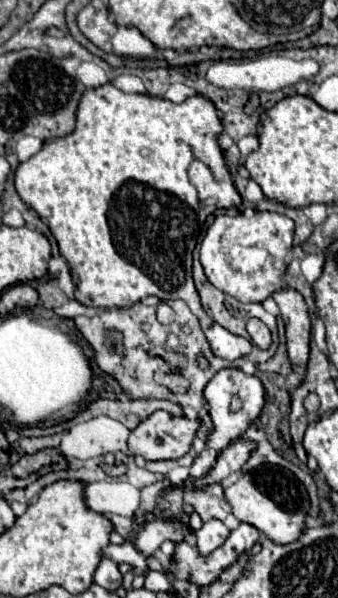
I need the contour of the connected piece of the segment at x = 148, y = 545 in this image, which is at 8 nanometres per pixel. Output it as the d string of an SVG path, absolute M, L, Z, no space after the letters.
M151 520L145 522L135 534L133 534L133 546L139 554L151 556L159 550L163 540L173 540L173 542L183 542L189 534L195 534L195 530L177 520Z

